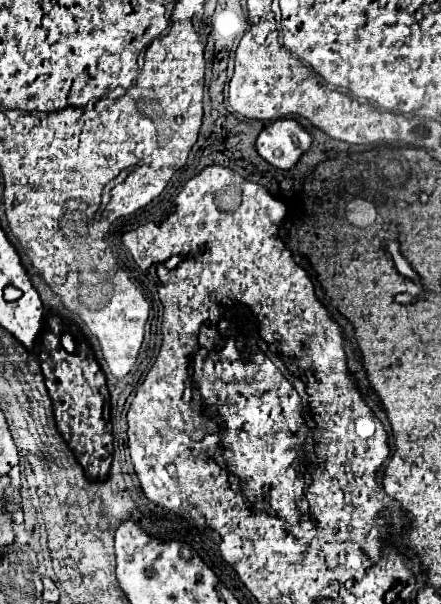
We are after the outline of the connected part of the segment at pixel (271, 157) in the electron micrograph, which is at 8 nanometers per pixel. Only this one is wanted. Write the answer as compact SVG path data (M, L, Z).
M294 118L276 120L266 126L258 140L258 154L274 168L290 170L312 146L312 134Z

